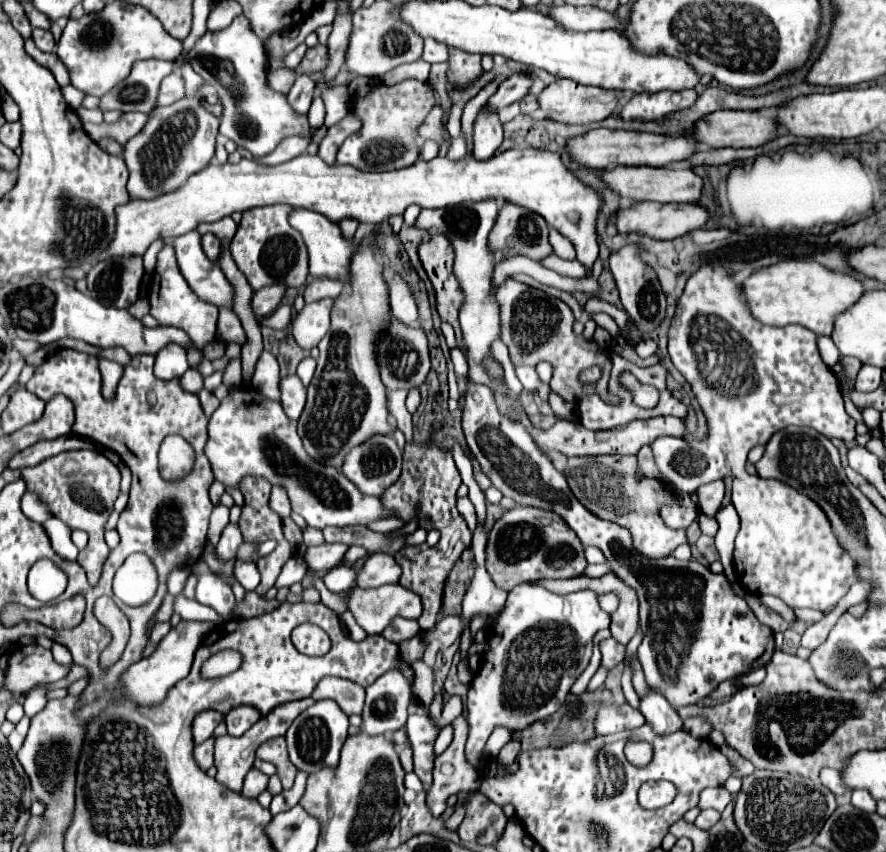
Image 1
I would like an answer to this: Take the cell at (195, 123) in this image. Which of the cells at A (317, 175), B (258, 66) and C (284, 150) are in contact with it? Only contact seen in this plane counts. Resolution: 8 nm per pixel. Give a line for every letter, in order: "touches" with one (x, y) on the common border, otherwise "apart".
A: touches (173, 189)
B: touches (200, 75)
C: apart

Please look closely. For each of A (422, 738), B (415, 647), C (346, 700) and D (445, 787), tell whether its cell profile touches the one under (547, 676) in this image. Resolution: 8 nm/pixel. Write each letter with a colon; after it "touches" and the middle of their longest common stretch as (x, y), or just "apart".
A: apart
B: apart
C: apart
D: touches (464, 748)

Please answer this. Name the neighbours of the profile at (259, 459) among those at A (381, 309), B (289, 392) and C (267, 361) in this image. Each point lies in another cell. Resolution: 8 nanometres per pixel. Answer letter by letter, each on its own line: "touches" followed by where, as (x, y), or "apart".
A: touches (307, 451)
B: touches (285, 413)
C: touches (264, 394)

